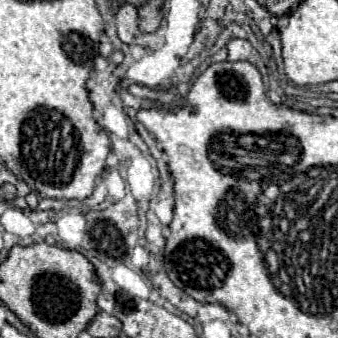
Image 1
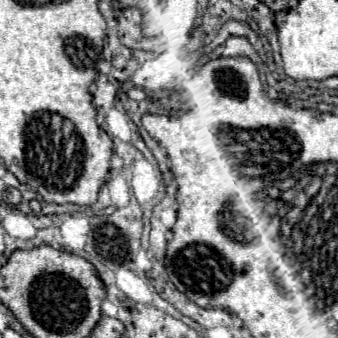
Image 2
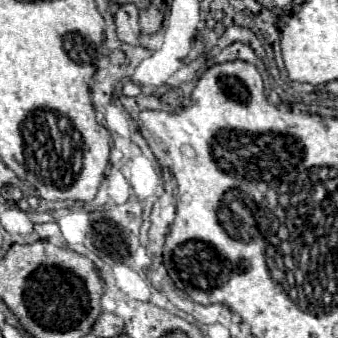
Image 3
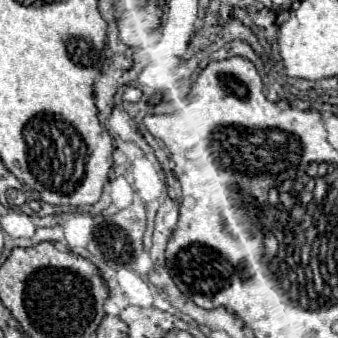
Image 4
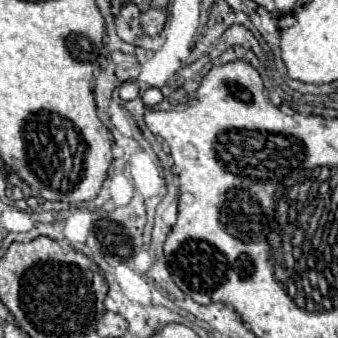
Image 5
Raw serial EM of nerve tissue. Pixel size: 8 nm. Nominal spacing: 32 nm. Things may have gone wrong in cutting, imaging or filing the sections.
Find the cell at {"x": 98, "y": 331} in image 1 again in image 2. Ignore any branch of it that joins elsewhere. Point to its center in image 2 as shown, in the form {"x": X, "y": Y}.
{"x": 110, "y": 330}

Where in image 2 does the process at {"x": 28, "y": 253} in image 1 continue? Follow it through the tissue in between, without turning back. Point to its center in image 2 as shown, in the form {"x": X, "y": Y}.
{"x": 57, "y": 296}

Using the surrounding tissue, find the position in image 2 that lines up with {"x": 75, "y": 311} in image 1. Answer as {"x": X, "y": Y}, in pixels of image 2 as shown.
{"x": 77, "y": 315}

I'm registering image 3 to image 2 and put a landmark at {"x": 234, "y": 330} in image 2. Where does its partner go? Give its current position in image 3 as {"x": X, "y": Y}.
{"x": 232, "y": 326}

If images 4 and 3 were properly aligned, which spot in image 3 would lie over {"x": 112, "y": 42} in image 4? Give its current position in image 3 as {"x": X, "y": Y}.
{"x": 110, "y": 38}

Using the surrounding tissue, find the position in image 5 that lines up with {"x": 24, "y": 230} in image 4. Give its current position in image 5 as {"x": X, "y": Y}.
{"x": 22, "y": 226}

